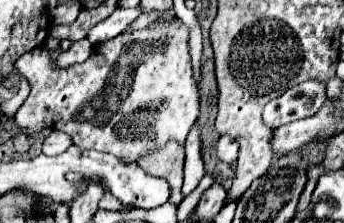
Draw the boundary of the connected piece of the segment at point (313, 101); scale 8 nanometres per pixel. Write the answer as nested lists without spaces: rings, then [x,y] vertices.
[[[307,80],[285,90],[263,108],[263,124],[267,128],[279,128],[283,124],[309,118],[325,104],[325,84],[319,80]]]

